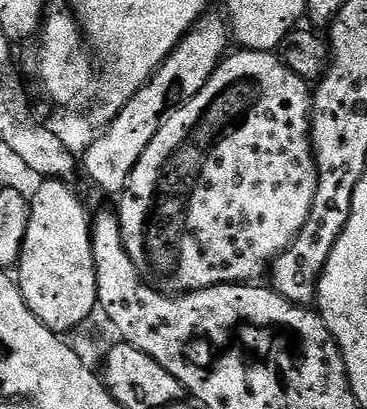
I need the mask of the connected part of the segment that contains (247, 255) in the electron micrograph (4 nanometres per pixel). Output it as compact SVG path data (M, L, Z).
M240 48L239 53L232 52L224 56L219 66L213 71L209 83L193 95L193 99L183 102L180 109L175 109L173 115L165 119L161 131L153 135L153 143L145 147L141 159L133 167L127 180L127 188L118 198L119 222L123 246L129 251L129 259L137 267L137 271L148 285L152 285L158 293L182 295L208 289L214 285L238 285L251 283L268 272L272 261L284 253L297 239L301 227L309 219L309 211L313 207L313 199L317 195L319 169L315 166L315 153L311 149L311 102L312 90L308 82L302 81L292 69L287 66L282 56L261 49Z

